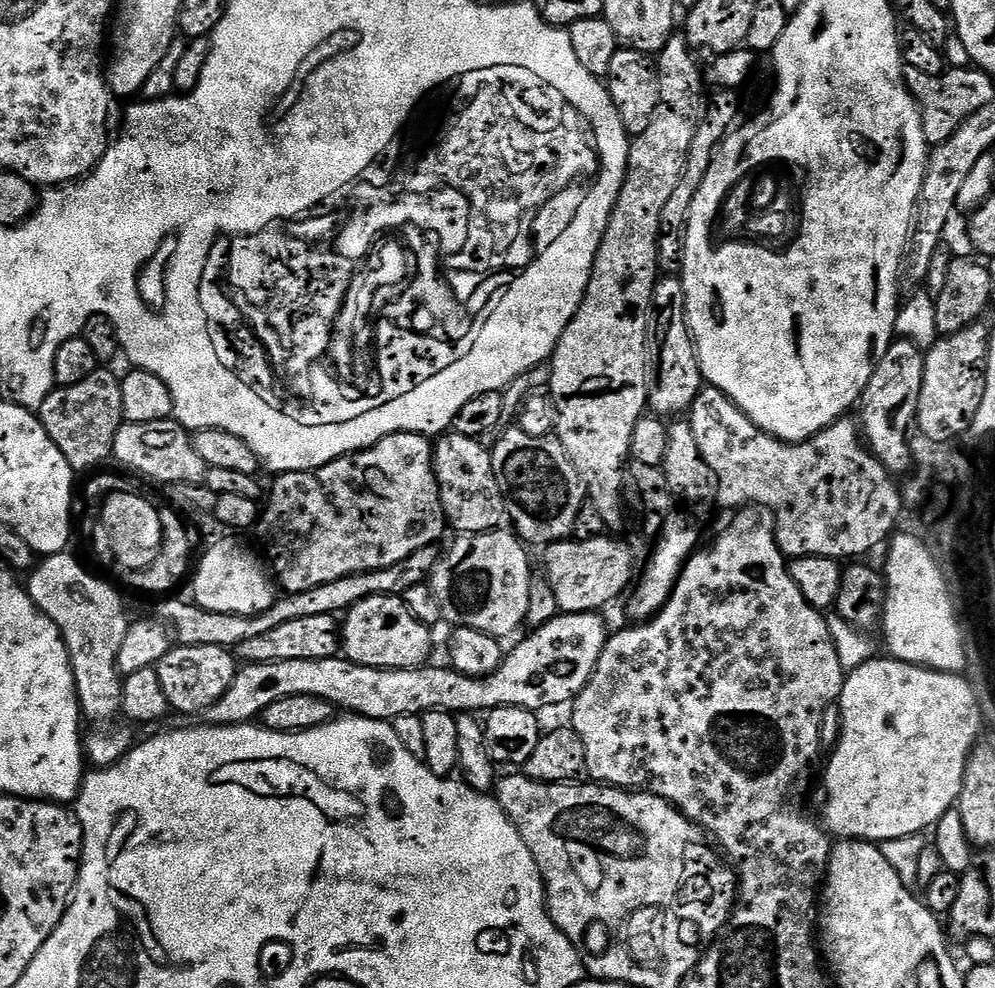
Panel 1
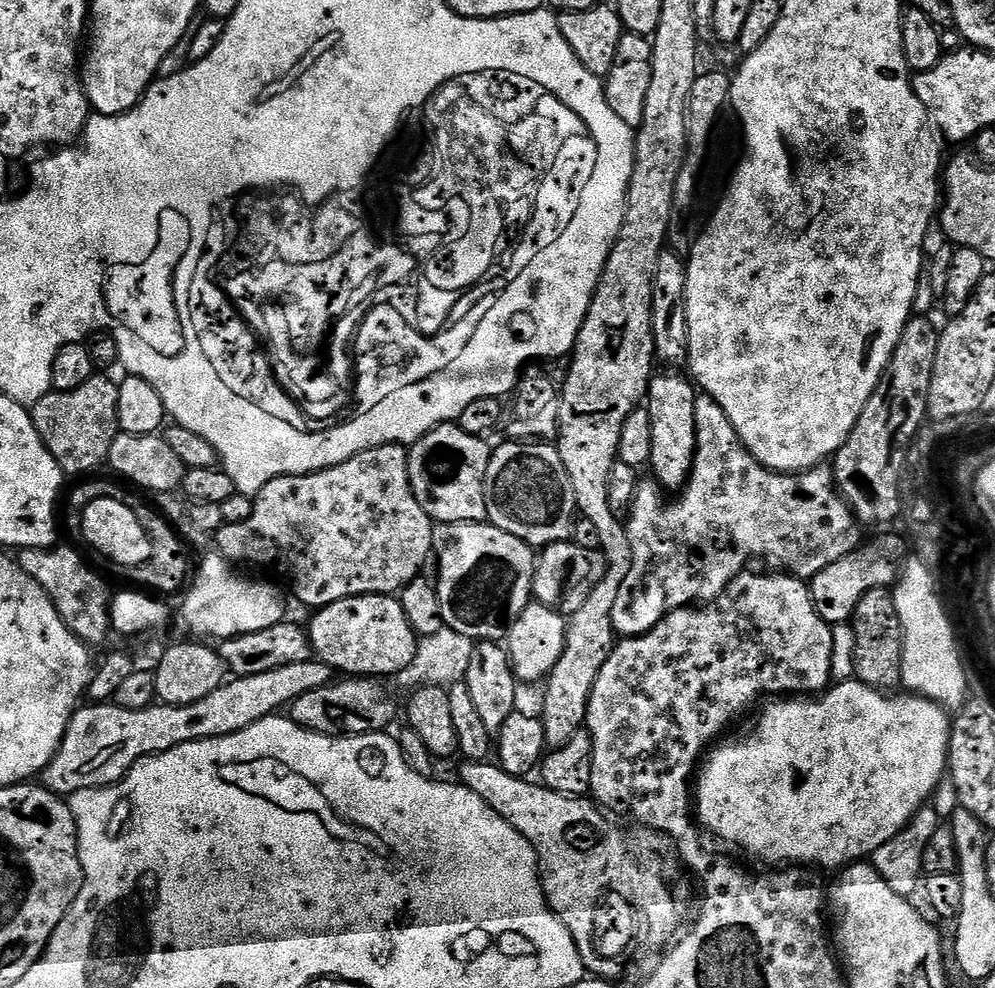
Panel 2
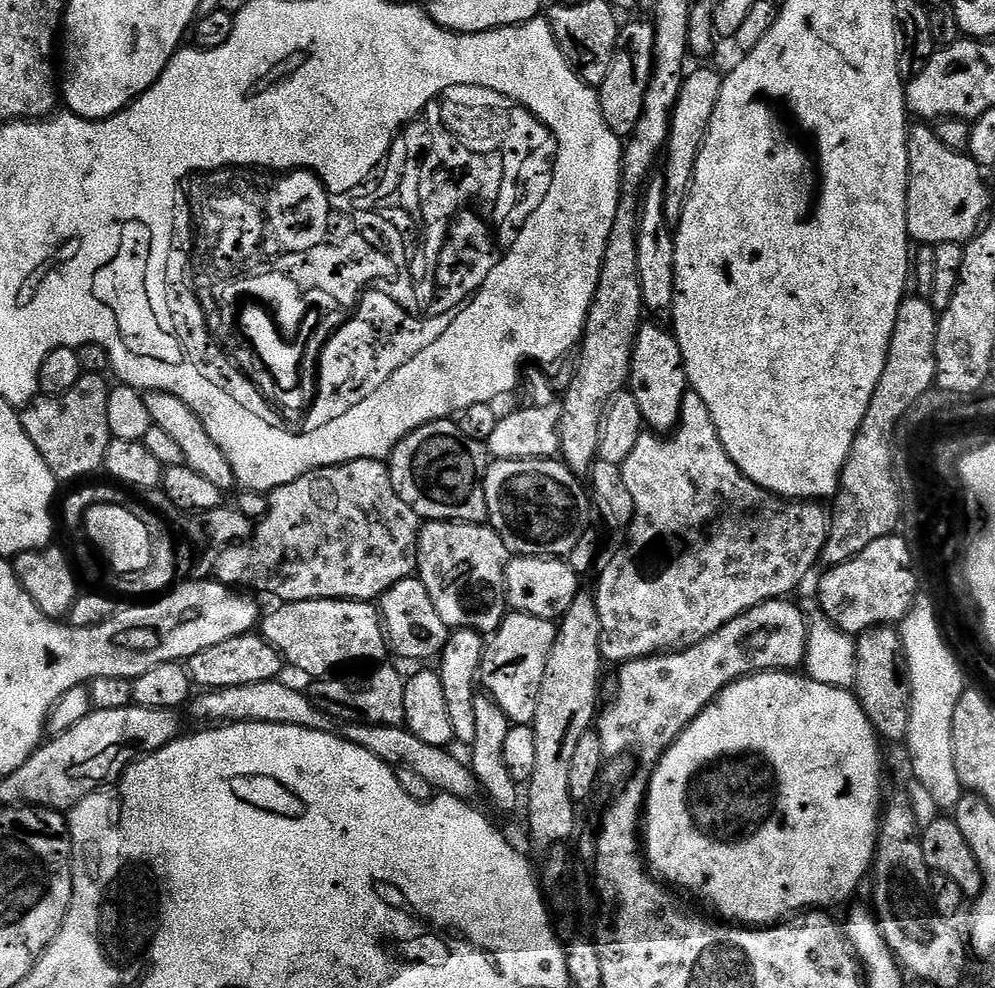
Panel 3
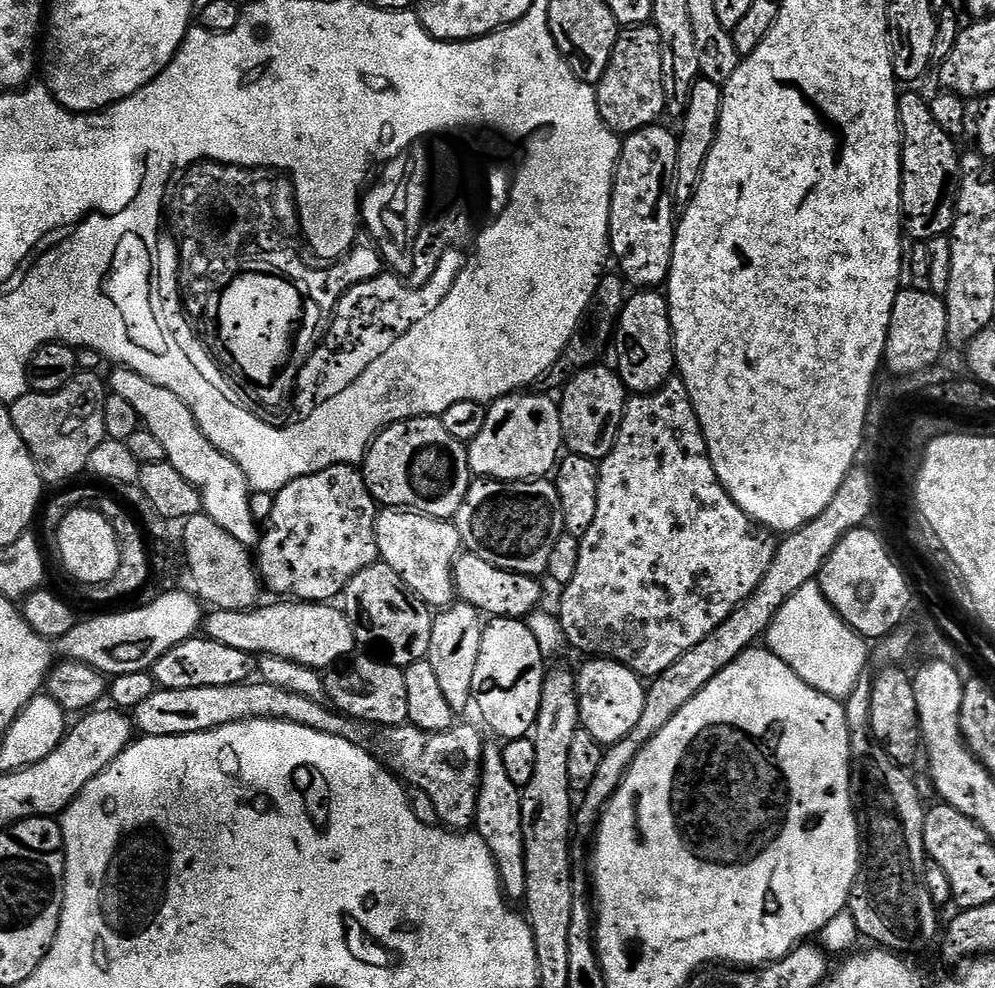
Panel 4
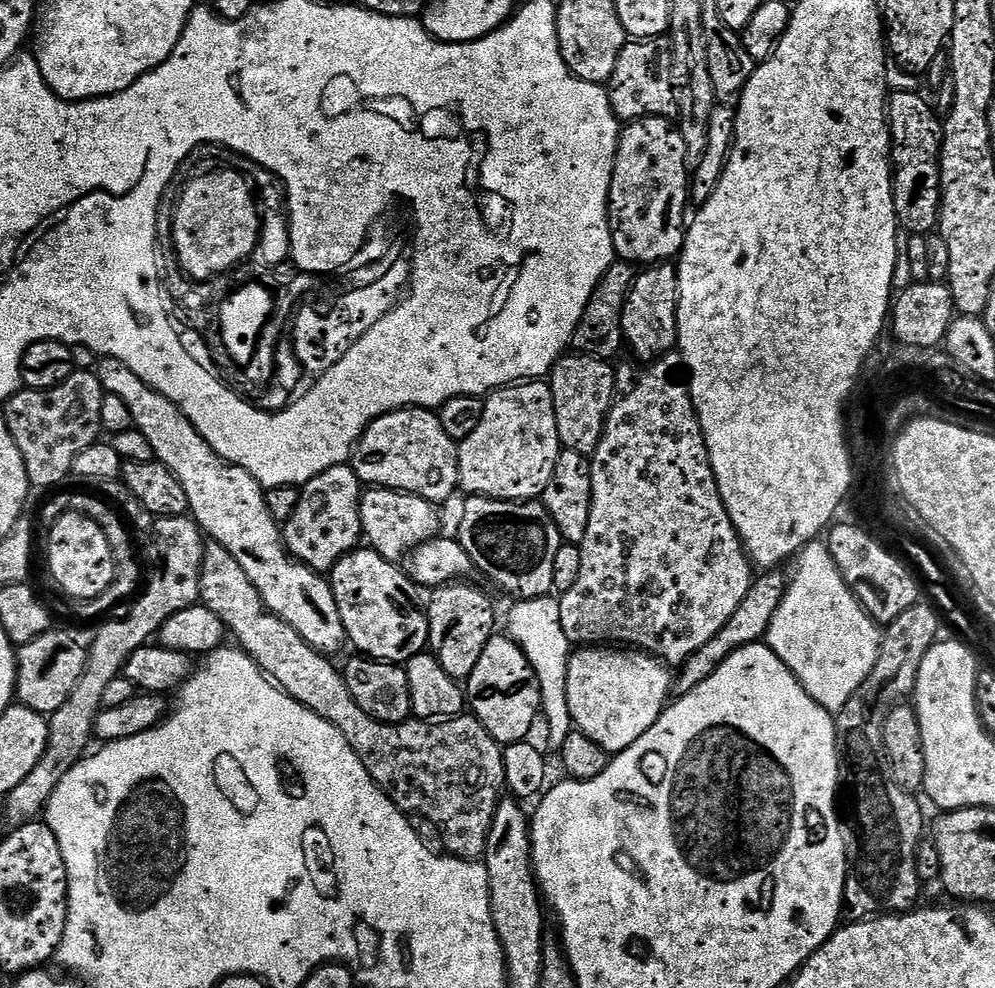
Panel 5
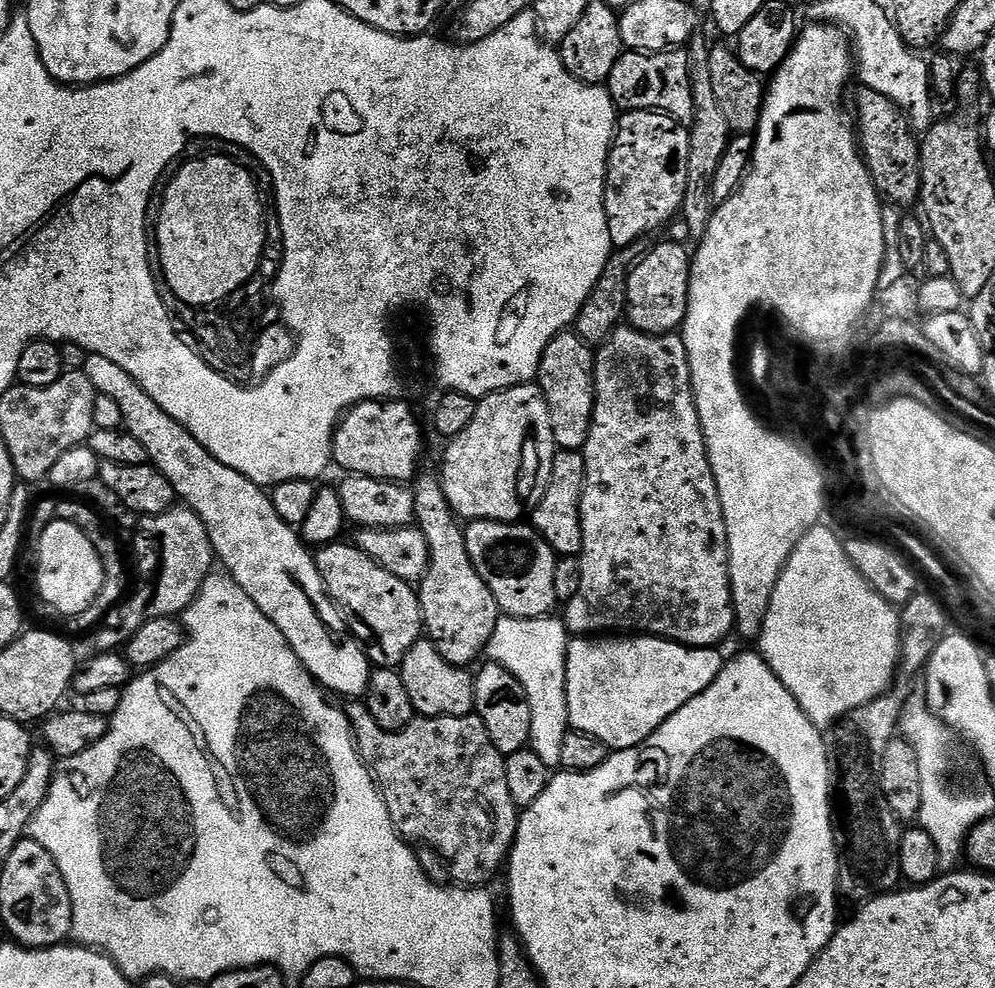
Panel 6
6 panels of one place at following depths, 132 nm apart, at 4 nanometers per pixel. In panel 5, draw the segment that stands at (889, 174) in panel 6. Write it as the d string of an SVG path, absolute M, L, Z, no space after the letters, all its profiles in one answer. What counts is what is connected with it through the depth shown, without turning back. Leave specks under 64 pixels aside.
M893 91L886 111L892 133L892 197L896 219L905 233L928 236L940 222L940 147L944 125L919 91Z

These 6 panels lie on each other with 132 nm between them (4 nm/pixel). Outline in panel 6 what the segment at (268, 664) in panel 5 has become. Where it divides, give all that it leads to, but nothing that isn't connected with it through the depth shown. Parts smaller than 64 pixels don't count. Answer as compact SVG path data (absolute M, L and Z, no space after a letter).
M353 699L349 704L352 705L347 705L346 711L348 720L352 724L352 738L356 741L356 750L360 753L361 761L368 767L368 772L372 775L376 787L380 789L380 797L384 800L386 810L390 814L392 824L396 828L396 833L400 835L400 839L412 846L423 846L438 850L438 854L442 854L442 858L448 863L452 879L457 885L466 888L479 888L487 885L489 883L487 880L494 879L496 871L499 868L501 871L505 867L508 853L512 851L512 844L516 840L518 809L514 798L510 798L510 786L506 782L506 766L504 765L506 757L500 753L498 746L494 746L482 718L475 714L470 716L417 715L416 719L410 722L410 726L406 726L397 732L391 732L390 730L382 730L382 726L378 726L378 722L374 722L374 714L370 714L367 703L363 699Z

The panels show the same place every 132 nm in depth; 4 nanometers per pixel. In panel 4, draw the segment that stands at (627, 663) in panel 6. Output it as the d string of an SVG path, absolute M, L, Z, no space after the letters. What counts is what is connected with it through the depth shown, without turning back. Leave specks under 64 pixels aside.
M592 658L576 672L576 697L580 703L580 723L599 744L616 744L638 726L644 709L646 684L625 664L607 658Z

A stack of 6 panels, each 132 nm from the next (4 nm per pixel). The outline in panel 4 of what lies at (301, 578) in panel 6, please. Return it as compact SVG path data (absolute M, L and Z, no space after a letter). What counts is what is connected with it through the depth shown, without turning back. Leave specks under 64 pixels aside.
M119 366L111 370L113 372L106 376L109 393L130 402L130 406L138 410L141 425L148 428L150 434L158 438L162 450L166 450L168 464L174 466L174 470L178 470L186 482L200 491L203 515L218 522L218 526L222 526L226 534L238 538L238 542L255 545L258 540L258 523L250 510L252 492L248 487L248 479L229 456L222 454L222 450L218 450L218 446L214 446L214 442L202 434L190 406L186 406L178 394L170 394L170 390L162 386L154 386L154 382L142 378L142 374L134 370Z

